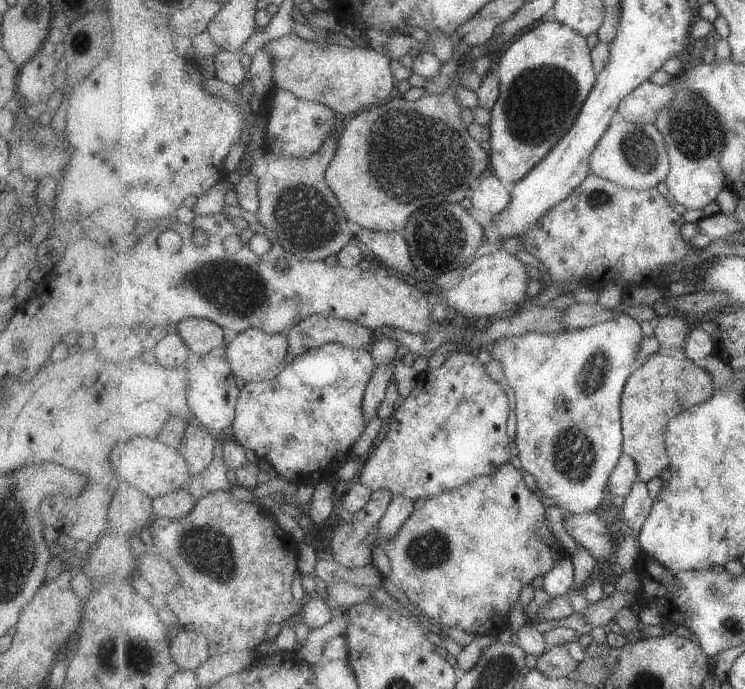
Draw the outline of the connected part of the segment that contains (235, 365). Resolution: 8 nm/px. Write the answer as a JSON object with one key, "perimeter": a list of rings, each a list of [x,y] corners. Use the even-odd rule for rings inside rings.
{"perimeter":[[[250,329],[227,341],[226,344],[227,361],[231,364],[235,377],[243,379],[245,384],[276,378],[288,364],[285,362],[287,355],[287,333],[270,334],[260,329]]]}

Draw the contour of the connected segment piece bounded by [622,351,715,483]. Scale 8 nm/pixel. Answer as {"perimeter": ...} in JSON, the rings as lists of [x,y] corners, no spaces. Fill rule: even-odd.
{"perimeter":[[[667,351],[649,356],[628,379],[622,395],[622,424],[624,427],[624,454],[635,460],[638,478],[649,482],[651,478],[665,476],[670,464],[665,452],[665,436],[668,423],[682,411],[708,402],[714,396],[712,375],[685,357],[677,360]]]}

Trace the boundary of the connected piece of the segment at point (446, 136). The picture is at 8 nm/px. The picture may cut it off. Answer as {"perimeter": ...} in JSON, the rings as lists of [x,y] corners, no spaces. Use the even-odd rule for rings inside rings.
{"perimeter":[[[456,74],[454,80],[449,79],[448,82],[443,83],[443,87],[446,88],[444,94],[438,95],[431,91],[424,93],[421,98],[415,102],[407,102],[405,98],[397,97],[390,99],[383,104],[375,105],[374,107],[363,110],[360,114],[357,114],[353,119],[349,121],[346,128],[343,130],[340,138],[338,140],[338,150],[336,151],[335,157],[331,160],[329,169],[325,174],[325,183],[334,191],[334,194],[339,200],[340,206],[346,213],[349,221],[354,227],[360,227],[363,229],[370,229],[371,231],[392,231],[400,233],[403,228],[405,228],[405,222],[409,220],[409,216],[425,206],[425,204],[437,204],[437,202],[453,202],[460,203],[463,198],[471,195],[473,193],[473,188],[475,186],[480,186],[480,184],[475,184],[475,180],[483,180],[488,173],[490,173],[490,154],[489,151],[484,150],[483,145],[478,141],[475,141],[468,132],[468,126],[463,125],[461,122],[461,106],[457,104],[455,100],[455,88],[457,86],[464,88],[460,84],[460,79],[458,74]]]}

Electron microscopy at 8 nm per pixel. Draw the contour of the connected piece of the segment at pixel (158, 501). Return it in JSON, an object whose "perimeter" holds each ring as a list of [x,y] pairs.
{"perimeter":[[[187,487],[175,490],[170,494],[157,497],[154,500],[156,520],[184,520],[198,504],[198,499]]]}

